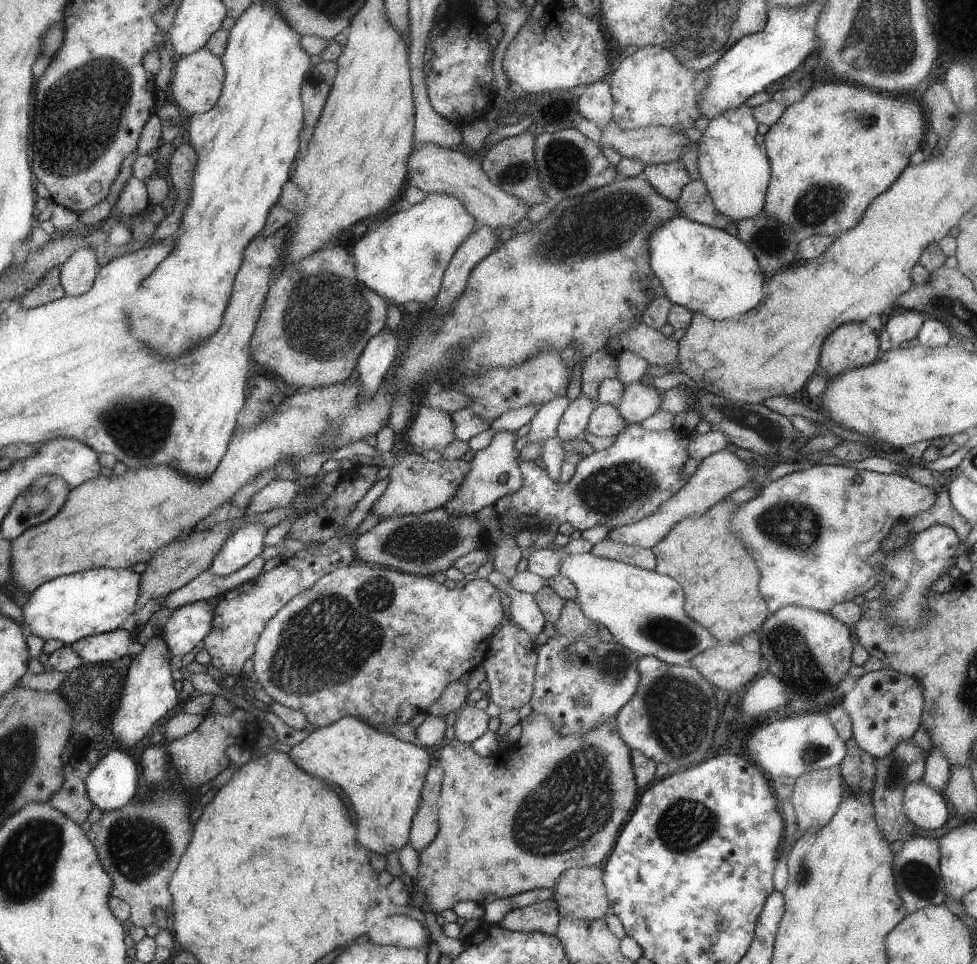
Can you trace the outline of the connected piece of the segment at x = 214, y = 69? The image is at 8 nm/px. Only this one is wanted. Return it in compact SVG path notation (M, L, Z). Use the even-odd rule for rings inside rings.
M201 47L191 54L174 58L172 78L166 95L172 103L178 106L183 115L204 113L211 110L213 104L220 98L224 76L224 66L220 57L209 52L208 48Z

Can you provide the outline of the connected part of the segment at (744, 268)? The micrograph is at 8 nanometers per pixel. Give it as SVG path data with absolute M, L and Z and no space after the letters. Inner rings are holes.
M683 215L673 216L649 232L649 264L665 290L665 297L673 305L684 306L692 313L701 312L711 320L720 321L735 314L743 314L757 306L763 298L767 275L756 264L756 258L748 245L724 230L691 222Z

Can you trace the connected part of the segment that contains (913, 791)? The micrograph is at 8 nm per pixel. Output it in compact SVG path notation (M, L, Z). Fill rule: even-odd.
M922 781L905 786L901 808L906 818L923 830L939 829L950 819L943 793L929 788Z

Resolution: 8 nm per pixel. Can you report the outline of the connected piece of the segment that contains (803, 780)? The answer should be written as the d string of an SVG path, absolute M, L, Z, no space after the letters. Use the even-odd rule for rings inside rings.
M840 766L805 772L794 779L790 801L799 832L819 830L835 814L843 794Z

